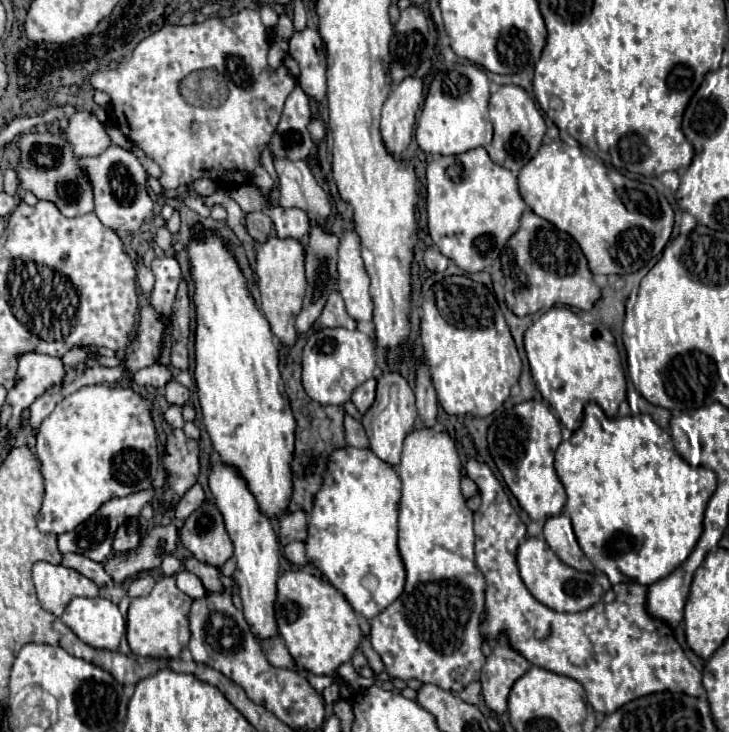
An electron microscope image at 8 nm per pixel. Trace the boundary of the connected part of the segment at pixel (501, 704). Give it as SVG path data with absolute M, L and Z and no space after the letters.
M505 635L497 641L493 653L487 657L487 663L481 671L481 687L485 705L497 715L507 711L507 697L513 683L531 669L529 661L513 651Z

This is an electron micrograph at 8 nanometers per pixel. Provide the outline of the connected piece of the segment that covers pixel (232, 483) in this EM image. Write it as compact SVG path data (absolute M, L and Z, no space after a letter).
M213 463L211 475L209 475L209 487L215 497L215 505L219 507L225 519L227 533L235 547L233 555L237 559L237 569L233 577L239 585L243 615L253 635L259 641L275 637L279 633L275 623L275 609L273 609L275 597L277 597L277 577L279 577L279 543L271 527L271 521L259 511L255 497L251 495L245 481L233 467L227 467L223 463Z

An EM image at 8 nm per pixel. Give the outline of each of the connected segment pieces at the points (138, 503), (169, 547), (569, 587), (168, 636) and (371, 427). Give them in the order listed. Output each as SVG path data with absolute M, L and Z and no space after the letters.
M153 489L147 491L139 491L133 493L129 497L113 497L113 501L107 501L105 505L101 505L101 509L97 509L97 513L93 513L93 517L89 517L89 521L83 521L77 529L73 529L73 533L61 533L57 535L57 545L61 553L81 553L93 561L105 561L111 555L111 543L113 543L113 535L117 531L117 527L133 517L139 515L141 507L145 503L149 503L153 499Z
M175 525L155 527L141 539L141 545L135 551L113 553L103 563L103 569L109 573L111 583L119 585L139 571L157 569L163 557L173 553L175 547L177 547L177 527Z
M527 537L527 541L523 541L519 545L517 565L519 565L521 579L527 585L527 589L531 591L531 595L537 601L541 601L543 605L547 605L549 609L555 609L555 611L575 613L575 611L589 609L591 605L599 603L603 599L603 595L611 589L609 579L601 571L597 571L597 575L595 575L595 573L583 573L583 571L577 571L577 569L565 565L549 549L549 545L543 539Z
M163 577L147 597L137 597L129 605L127 615L127 641L137 657L159 657L175 659L181 649L189 643L189 609L193 599L185 595L177 585L175 577Z
M387 371L377 379L377 397L371 409L363 415L361 423L367 431L369 437L369 447L371 451L387 461L389 465L397 465L401 459L401 449L403 449L403 439L407 437L409 431L415 429L417 421L417 409L415 409L415 395L405 377L401 377L395 371Z

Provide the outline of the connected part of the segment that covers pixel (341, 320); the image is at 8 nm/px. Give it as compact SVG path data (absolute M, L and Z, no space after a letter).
M333 291L327 299L327 305L321 313L321 317L317 319L317 329L325 329L325 327L345 327L345 329L355 329L357 321L353 321L343 305L343 299L337 291Z

